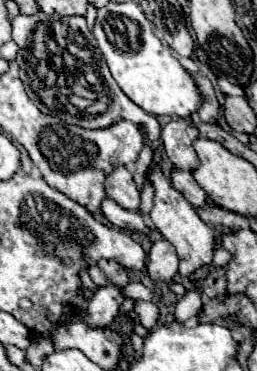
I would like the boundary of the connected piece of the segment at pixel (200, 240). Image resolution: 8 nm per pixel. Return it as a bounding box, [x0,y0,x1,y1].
[146,161,216,277]

